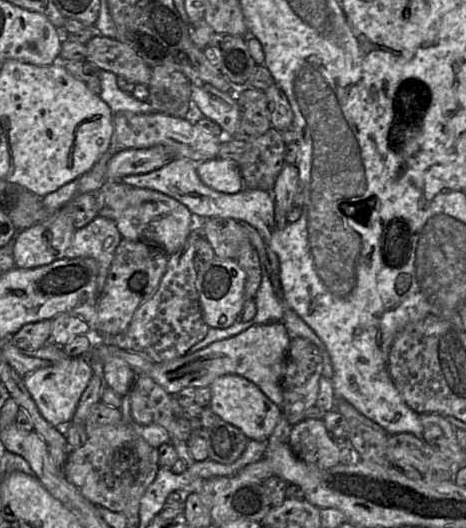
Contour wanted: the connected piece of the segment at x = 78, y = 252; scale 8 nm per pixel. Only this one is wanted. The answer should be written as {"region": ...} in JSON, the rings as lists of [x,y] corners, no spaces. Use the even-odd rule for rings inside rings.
{"region":[[[97,216],[80,230],[76,230],[72,243],[66,251],[66,259],[90,257],[98,264],[98,295],[103,292],[108,272],[122,236],[115,221]]]}

